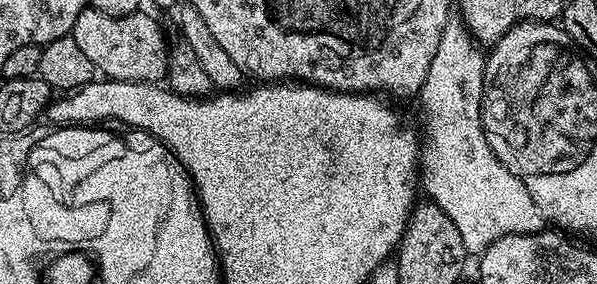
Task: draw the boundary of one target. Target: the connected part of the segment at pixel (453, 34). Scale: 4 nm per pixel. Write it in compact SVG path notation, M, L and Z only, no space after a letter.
M449 18L445 22L445 30L441 30L441 42L437 45L437 54L433 54L433 62L429 66L429 74L425 74L425 82L423 83L423 91L421 93L421 101L423 100L423 128L421 127L421 188L428 192L430 199L437 206L441 206L441 210L445 210L445 214L449 214L449 218L453 218L453 226L457 226L457 230L461 234L461 242L465 242L465 250L469 254L482 254L491 243L497 238L508 236L509 234L529 234L530 232L544 231L545 221L541 210L537 210L537 202L533 202L533 198L529 198L529 190L525 190L525 186L521 182L521 178L517 178L513 173L500 162L493 154L493 150L487 141L487 135L483 132L483 66L485 63L485 52L478 40L472 36L466 23L459 18Z

